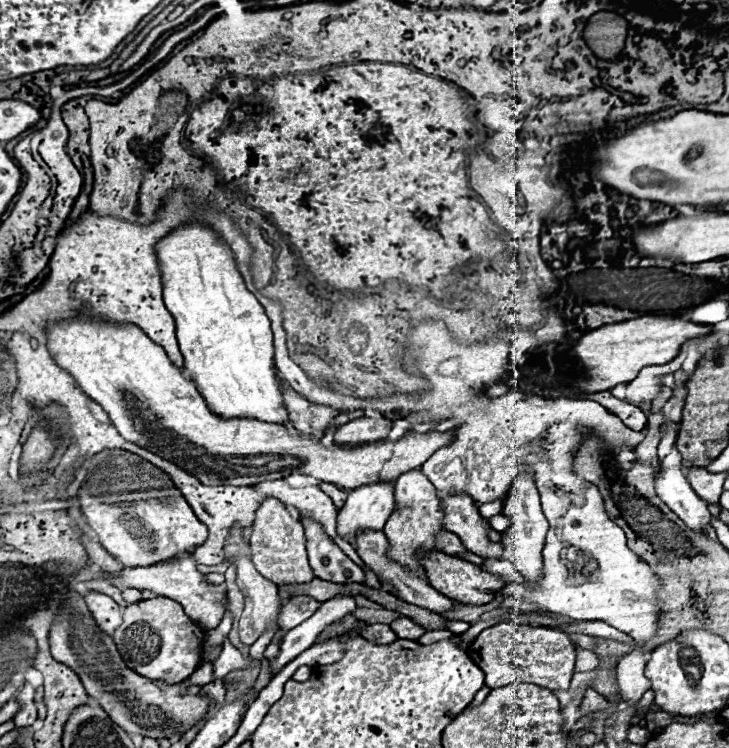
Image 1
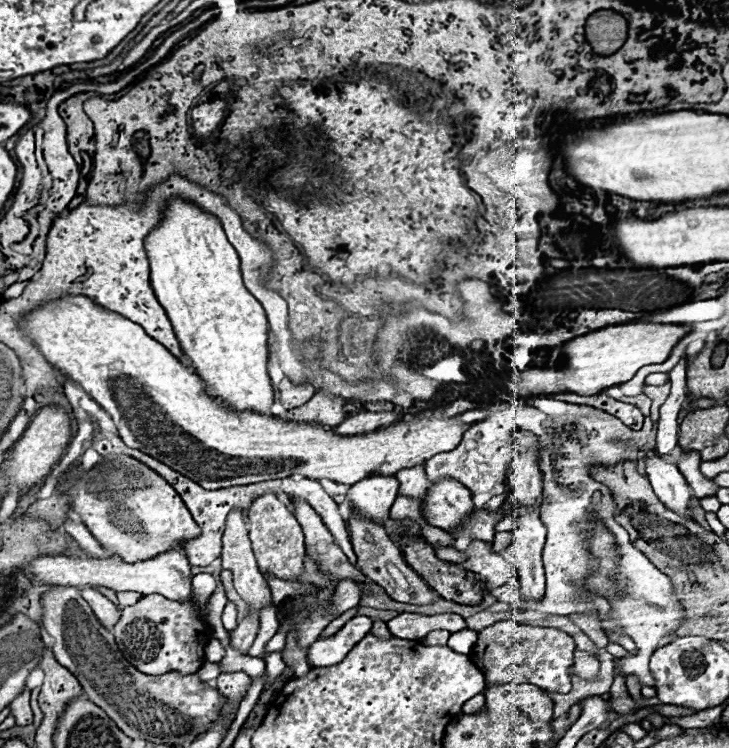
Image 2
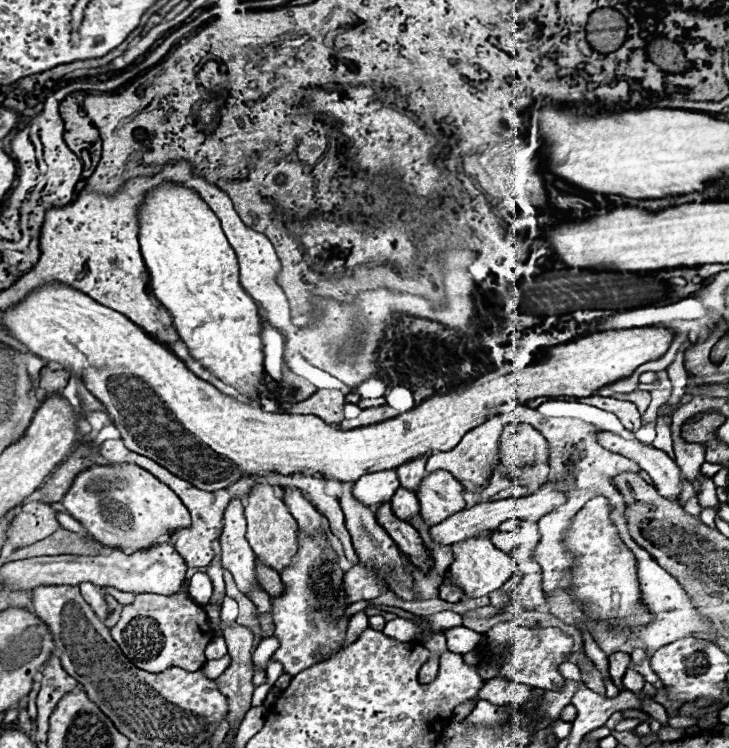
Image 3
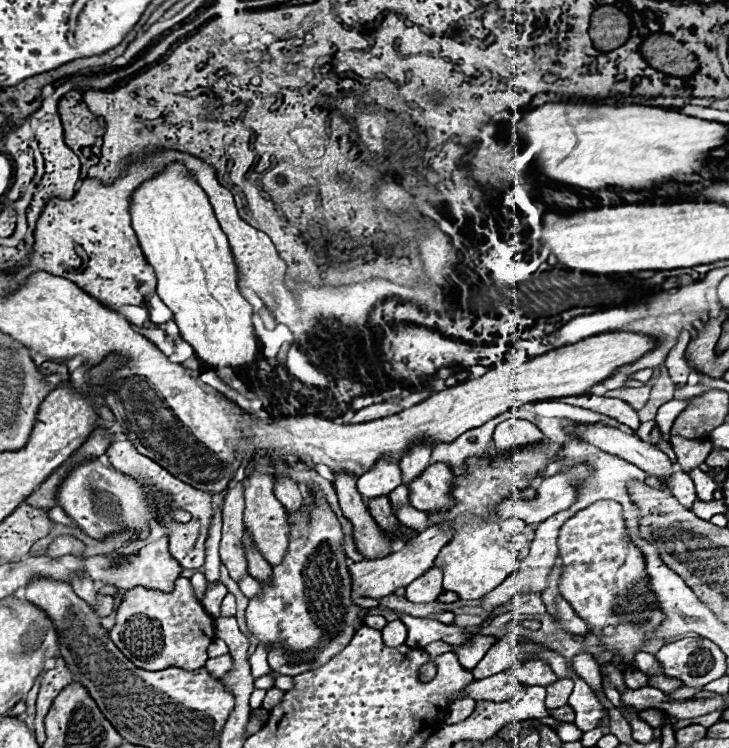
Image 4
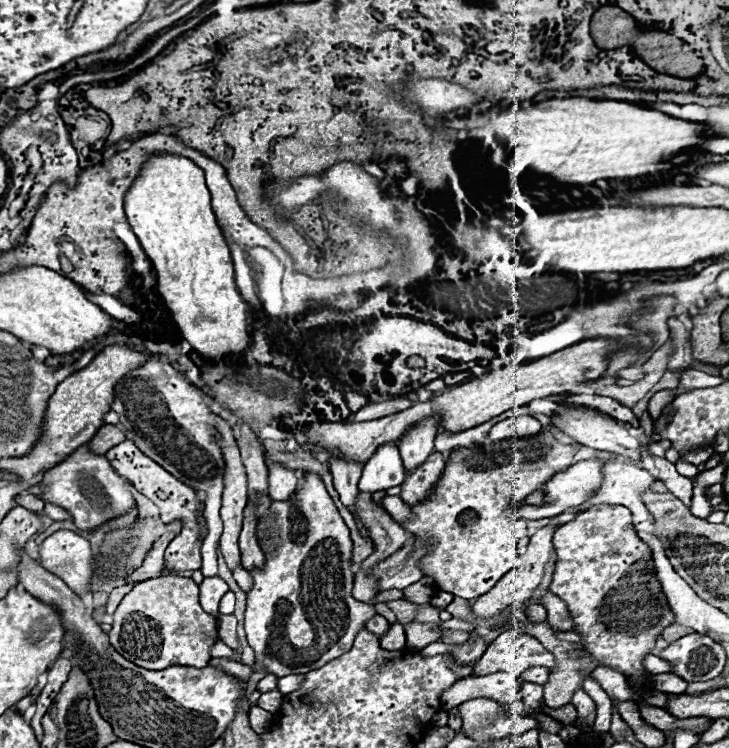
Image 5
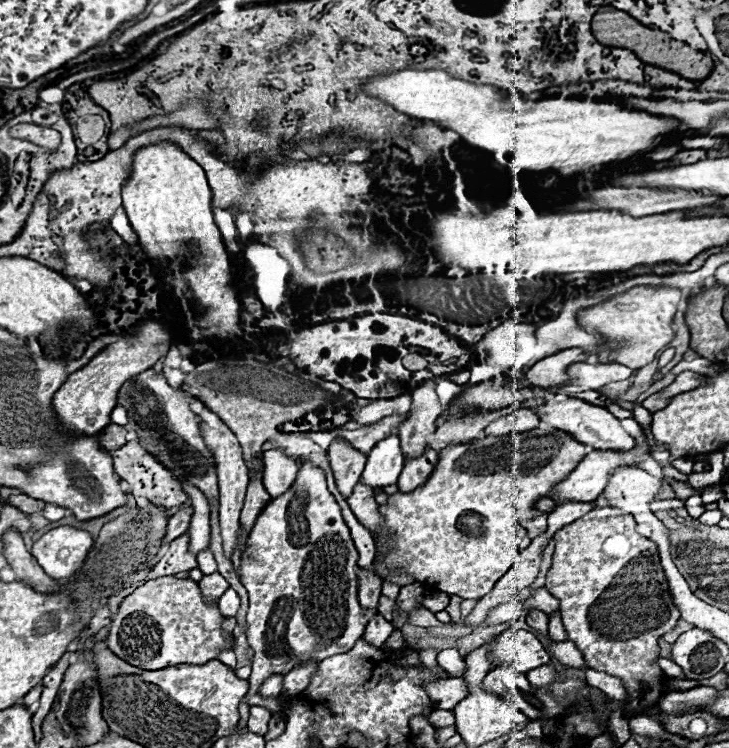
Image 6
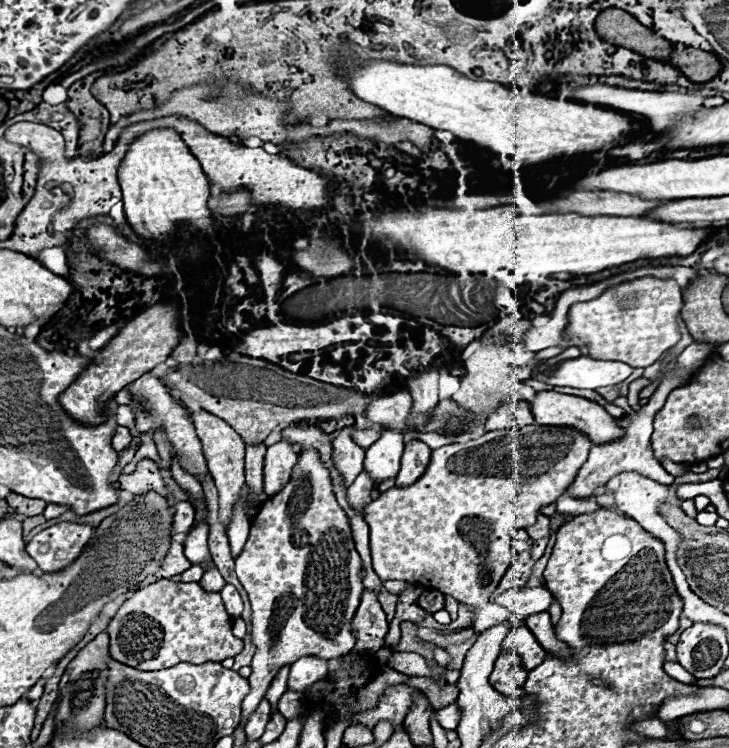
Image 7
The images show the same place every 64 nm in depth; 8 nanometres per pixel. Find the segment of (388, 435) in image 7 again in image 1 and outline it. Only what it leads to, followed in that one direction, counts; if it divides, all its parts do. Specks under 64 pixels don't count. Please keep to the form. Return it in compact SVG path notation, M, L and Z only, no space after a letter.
M372 482L360 488L354 488L348 492L346 504L342 512L338 514L338 532L346 538L352 540L352 536L360 528L372 528L372 530L382 530L386 520L390 518L394 510L394 482Z

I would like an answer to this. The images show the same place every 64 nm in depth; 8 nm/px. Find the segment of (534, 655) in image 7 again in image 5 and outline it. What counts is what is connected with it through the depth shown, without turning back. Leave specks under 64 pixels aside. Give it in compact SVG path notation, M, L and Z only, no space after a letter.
M512 628L488 644L480 664L476 666L476 674L486 676L504 670L520 676L532 666L554 668L554 658L534 636L522 632L520 628Z

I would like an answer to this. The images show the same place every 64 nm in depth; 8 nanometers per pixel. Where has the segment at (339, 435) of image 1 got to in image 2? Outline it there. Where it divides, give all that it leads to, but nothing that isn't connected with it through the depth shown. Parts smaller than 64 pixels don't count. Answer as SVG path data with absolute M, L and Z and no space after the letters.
M386 410L384 412L360 412L356 416L346 418L342 424L338 424L336 434L366 434L382 426L388 426L396 420L400 420L400 414L396 412L386 412Z

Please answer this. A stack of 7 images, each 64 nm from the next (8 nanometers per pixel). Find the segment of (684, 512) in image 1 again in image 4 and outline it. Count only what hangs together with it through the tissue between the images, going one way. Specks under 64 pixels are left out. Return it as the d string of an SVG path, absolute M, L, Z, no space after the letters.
M576 424L570 432L608 454L636 464L650 476L656 476L660 482L666 482L666 478L674 472L674 464L664 452L654 450L652 444L642 442L634 434L622 432L620 428L602 424Z

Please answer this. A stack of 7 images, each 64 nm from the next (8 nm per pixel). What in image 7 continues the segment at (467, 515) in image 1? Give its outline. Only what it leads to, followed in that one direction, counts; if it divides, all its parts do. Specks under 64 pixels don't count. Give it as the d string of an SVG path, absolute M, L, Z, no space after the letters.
M420 440L406 442L404 454L402 454L402 466L396 476L396 486L410 486L412 482L416 482L428 466L430 454L432 450L424 442Z

